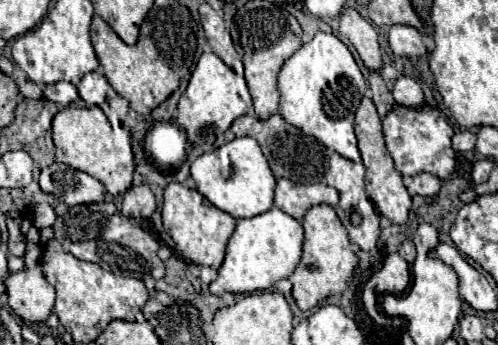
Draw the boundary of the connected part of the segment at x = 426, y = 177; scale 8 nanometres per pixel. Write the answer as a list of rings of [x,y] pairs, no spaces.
[[[418,173],[416,177],[406,179],[408,191],[416,191],[418,195],[426,195],[426,197],[434,197],[440,191],[440,187],[442,187],[442,181],[432,173]]]

